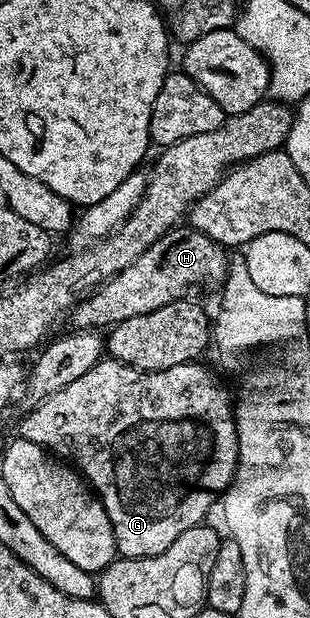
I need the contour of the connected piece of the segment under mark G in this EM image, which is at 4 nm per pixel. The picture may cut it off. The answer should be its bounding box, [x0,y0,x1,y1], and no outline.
[22,360,239,558]

